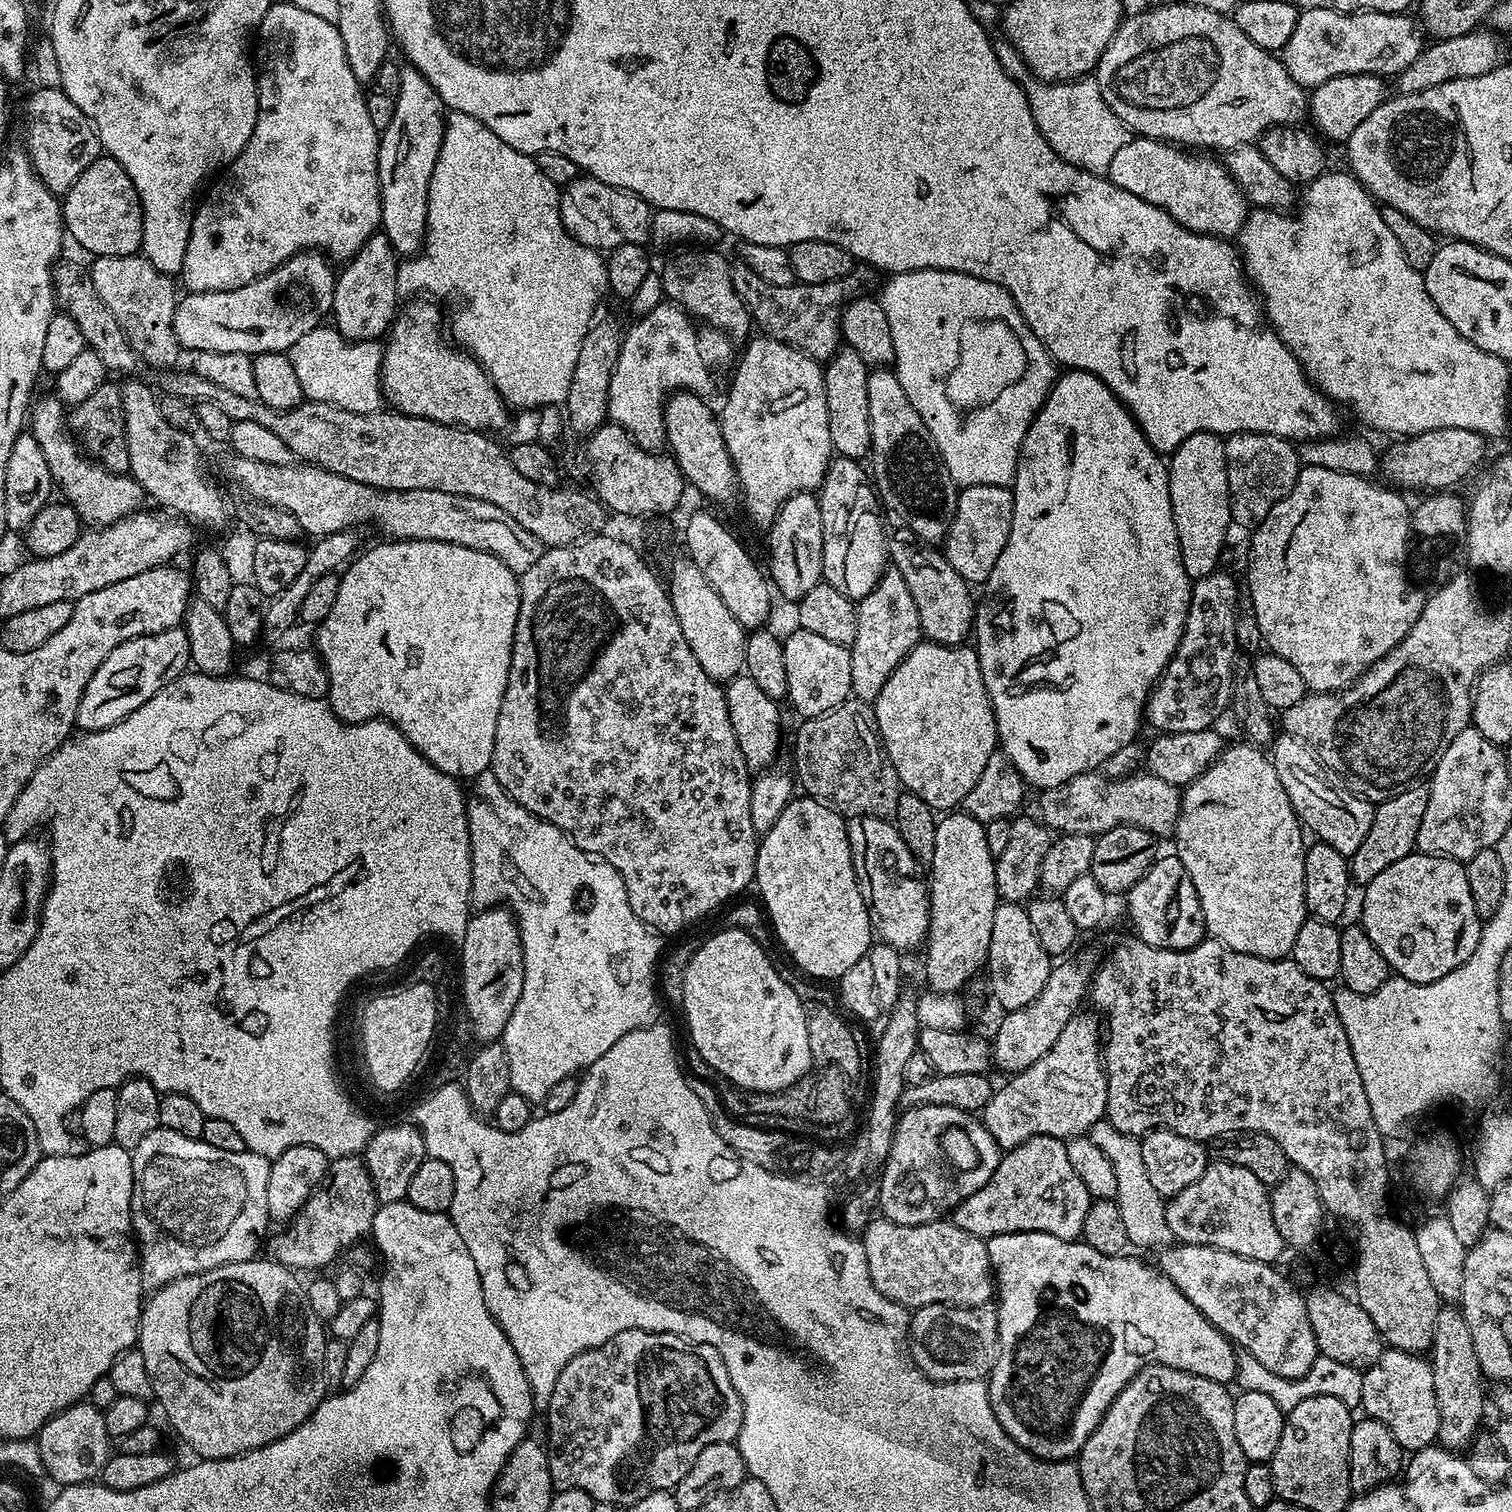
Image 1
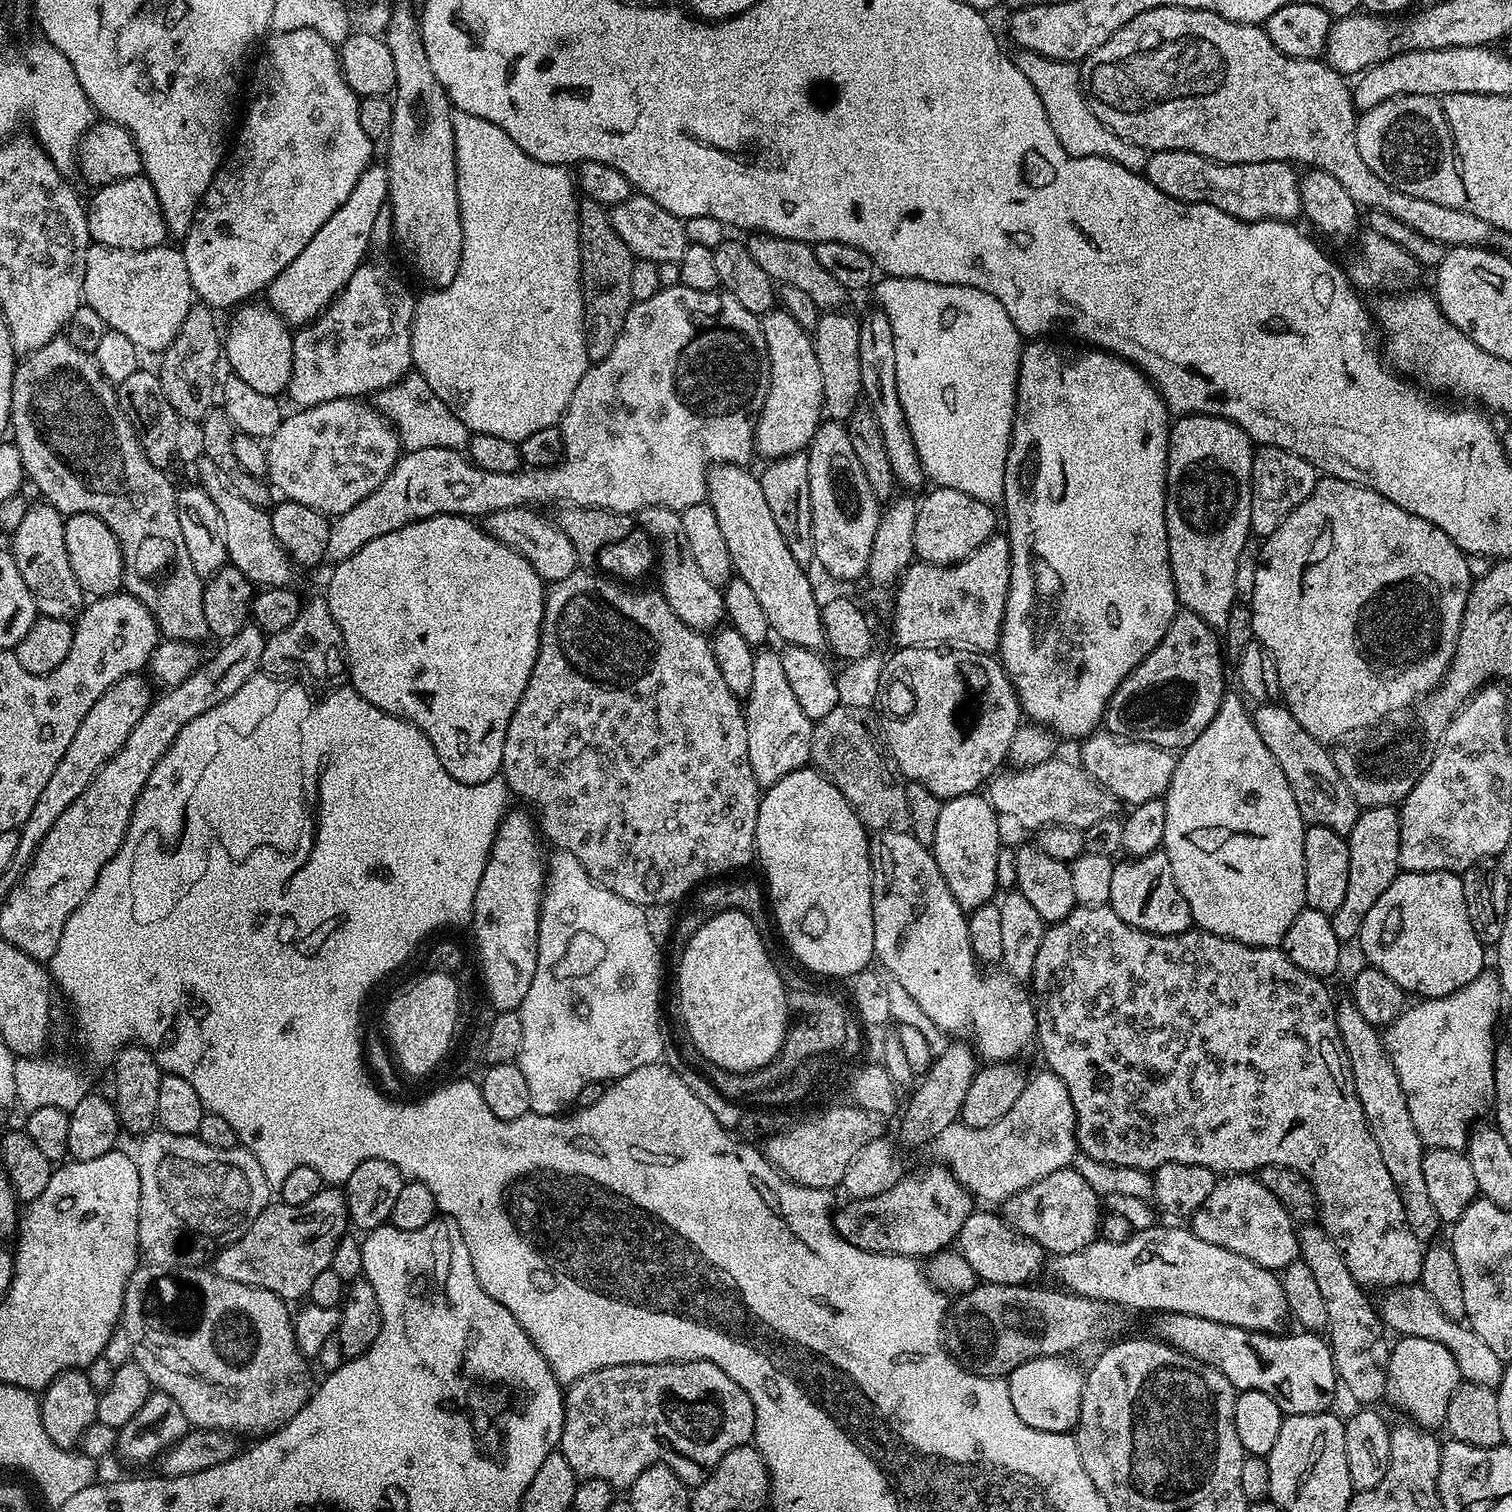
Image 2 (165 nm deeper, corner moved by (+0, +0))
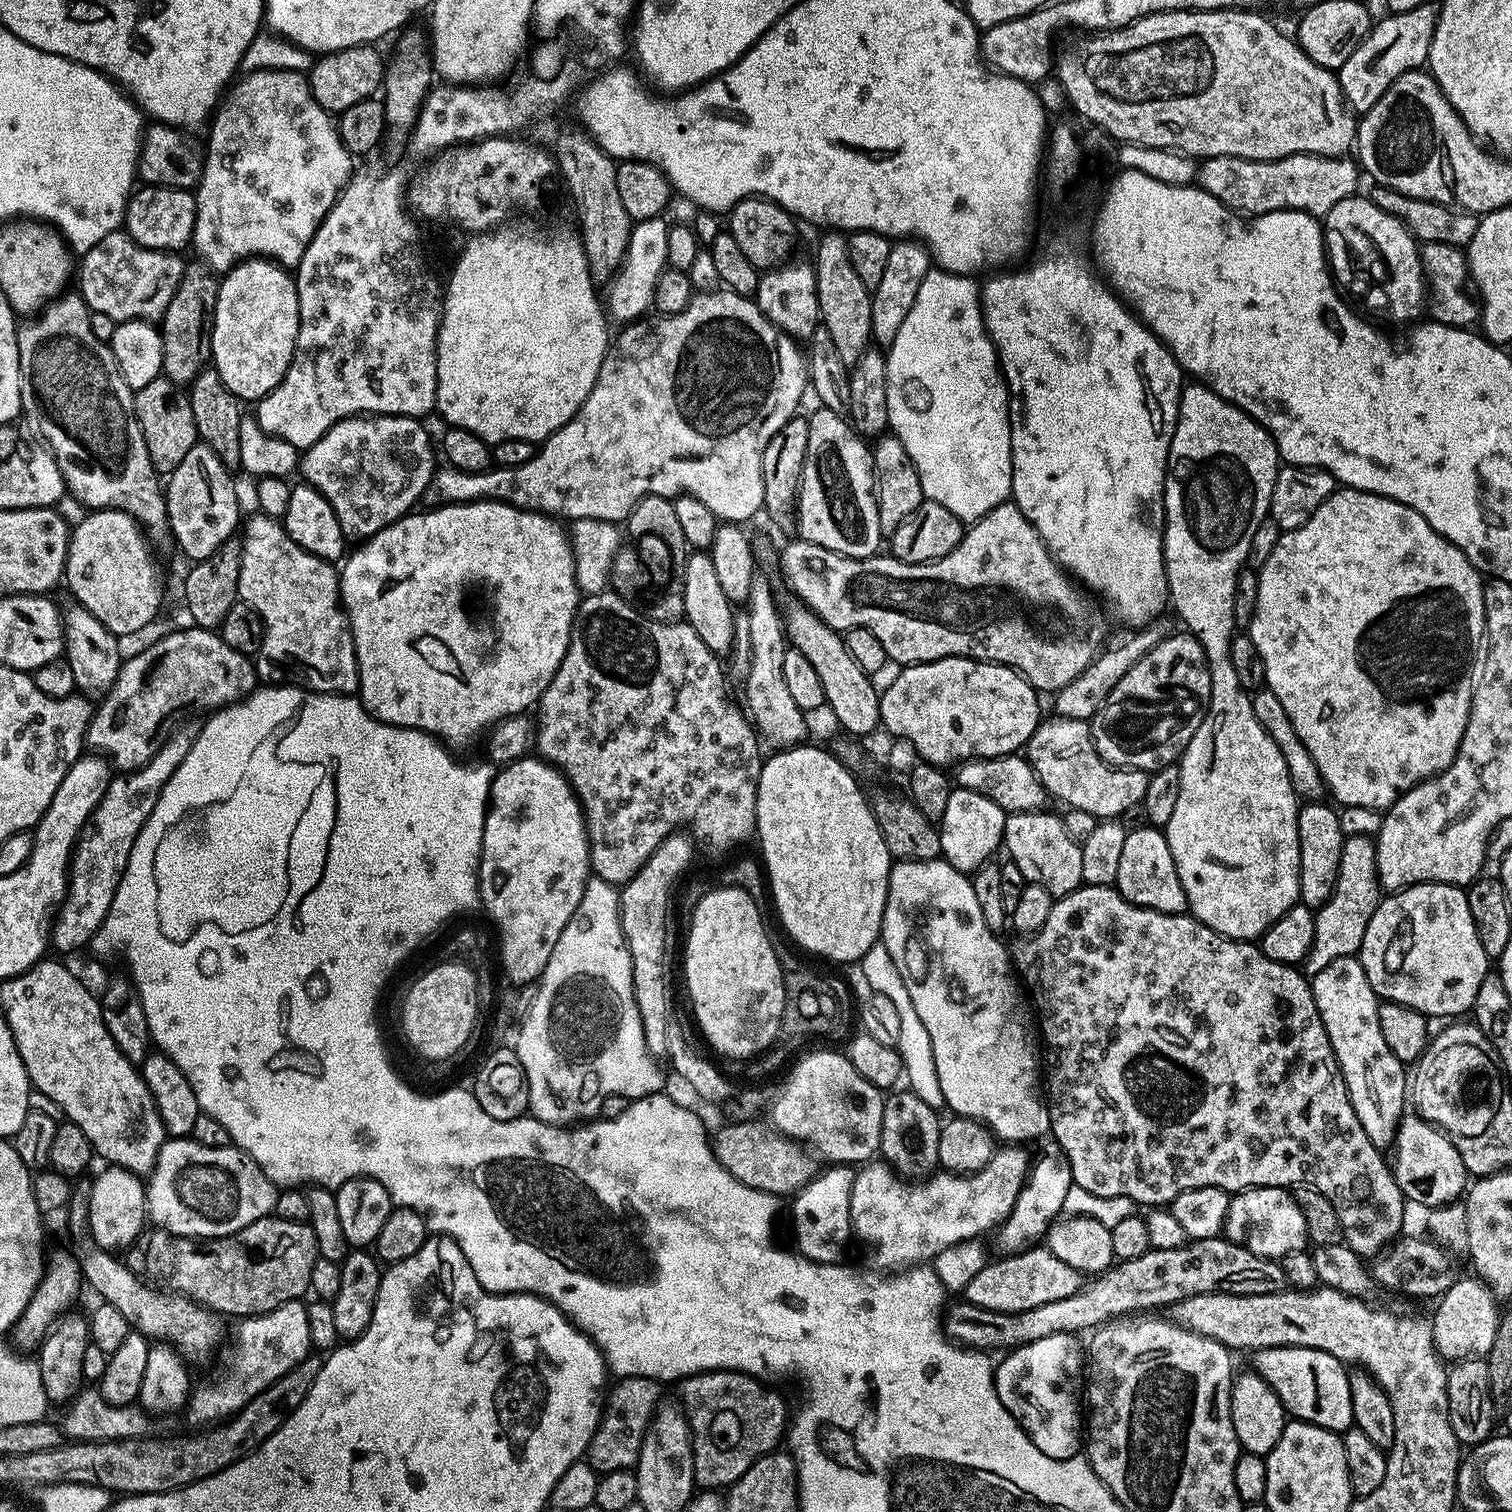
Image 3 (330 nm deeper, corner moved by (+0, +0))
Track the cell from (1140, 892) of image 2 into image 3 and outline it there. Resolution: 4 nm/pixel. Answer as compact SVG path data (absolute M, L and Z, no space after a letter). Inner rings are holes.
M1136 826L1131 829L1122 842L1122 855L1118 862L1115 888L1130 902L1143 908L1158 910L1162 914L1184 914L1188 912L1186 890L1182 890L1182 878L1178 878L1178 870L1174 866L1174 854L1170 854L1170 846L1163 831L1156 826Z

